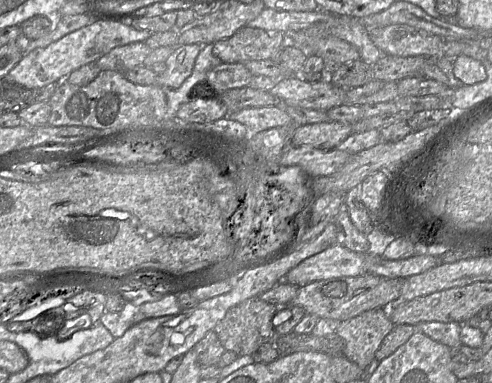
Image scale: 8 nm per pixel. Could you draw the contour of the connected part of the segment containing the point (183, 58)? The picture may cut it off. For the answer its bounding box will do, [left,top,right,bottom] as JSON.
[157,44,202,88]

